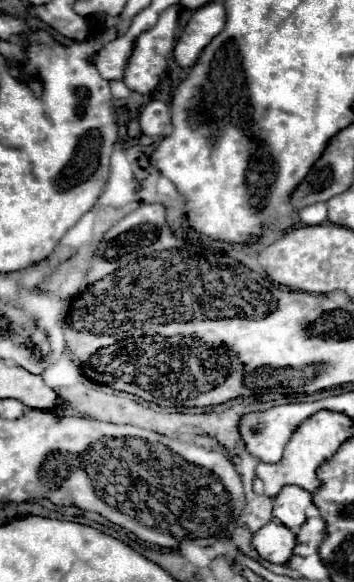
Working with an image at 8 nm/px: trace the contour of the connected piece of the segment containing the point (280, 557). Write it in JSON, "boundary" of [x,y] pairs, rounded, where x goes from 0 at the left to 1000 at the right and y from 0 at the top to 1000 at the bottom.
{"boundary":[[[763,897],[718,918],[712,938],[740,959],[774,969],[808,969],[831,952],[836,914],[791,897]]]}

